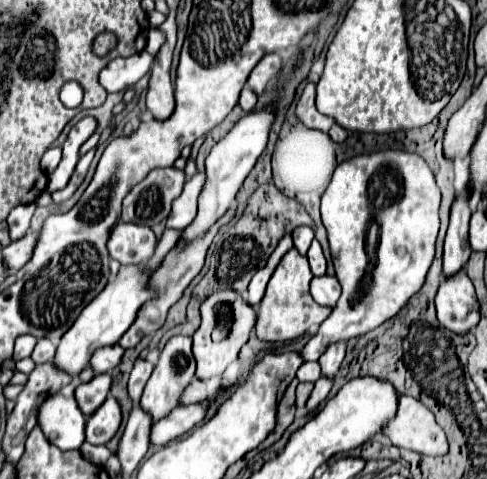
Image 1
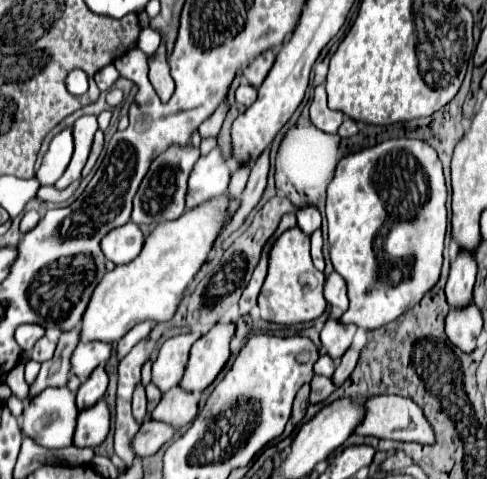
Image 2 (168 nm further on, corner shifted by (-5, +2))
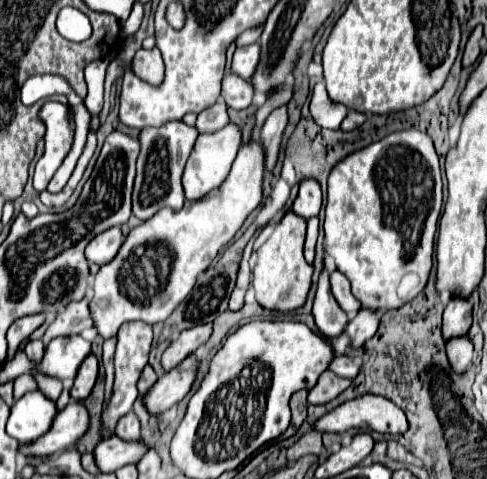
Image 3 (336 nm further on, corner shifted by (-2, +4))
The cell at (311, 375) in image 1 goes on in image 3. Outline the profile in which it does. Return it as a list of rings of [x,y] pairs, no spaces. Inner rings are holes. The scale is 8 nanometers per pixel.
[[[335,356],[335,360],[333,360],[333,364],[329,366],[329,370],[335,372],[337,376],[343,376],[343,378],[353,380],[353,378],[357,378],[357,374],[359,374],[359,364],[355,364],[349,356]]]

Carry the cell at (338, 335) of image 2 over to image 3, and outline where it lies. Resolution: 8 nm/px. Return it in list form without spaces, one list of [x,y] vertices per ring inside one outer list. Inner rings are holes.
[[[323,268],[319,274],[315,300],[313,300],[313,316],[315,316],[315,324],[319,332],[327,338],[337,338],[347,324],[347,314],[341,310],[341,306],[331,294],[327,268]]]

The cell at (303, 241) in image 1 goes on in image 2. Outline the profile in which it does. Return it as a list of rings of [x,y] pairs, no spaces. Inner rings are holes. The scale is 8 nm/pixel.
[[[312,206],[300,208],[296,216],[298,216],[298,228],[308,236],[320,228],[320,212],[312,210]]]

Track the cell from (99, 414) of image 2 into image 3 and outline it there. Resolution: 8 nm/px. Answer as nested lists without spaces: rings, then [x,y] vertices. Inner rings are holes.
[[[69,402],[67,408],[55,414],[51,428],[33,440],[31,444],[19,446],[19,452],[27,458],[45,458],[57,452],[63,452],[67,446],[73,446],[87,430],[89,414],[81,402]]]

